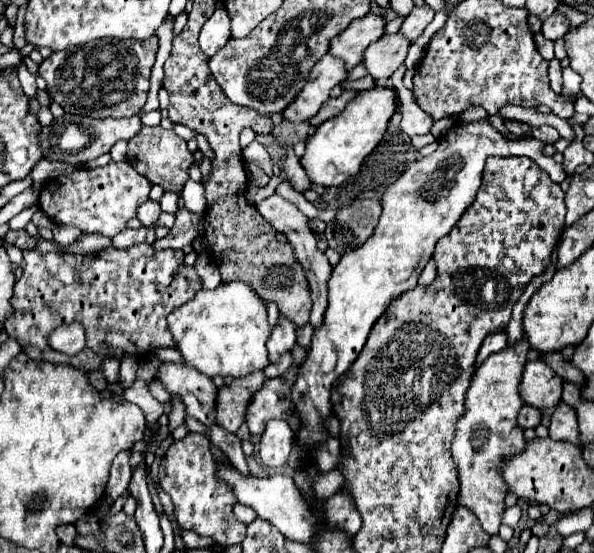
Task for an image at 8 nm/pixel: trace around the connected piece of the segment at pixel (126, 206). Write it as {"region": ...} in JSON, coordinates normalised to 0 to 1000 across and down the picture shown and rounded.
{"region":[[[187,291],[177,302],[130,306],[120,316],[103,316],[103,320],[82,327],[66,349],[66,374],[69,374],[69,382],[79,385],[79,392],[89,403],[123,407],[123,410],[136,414],[140,421],[167,421],[167,425],[194,429],[200,418],[207,418],[214,410],[214,400],[231,389],[231,378],[251,360],[251,345],[254,345],[254,331],[241,316],[234,316],[214,291],[200,291],[200,295]]]}

